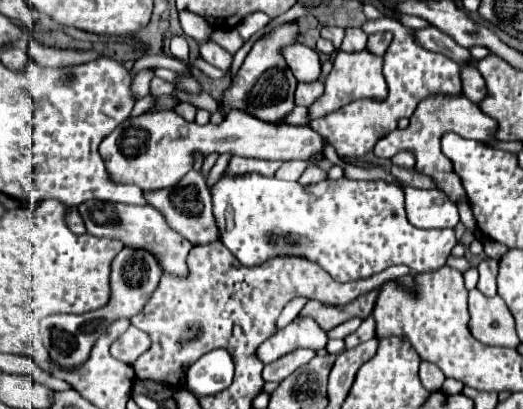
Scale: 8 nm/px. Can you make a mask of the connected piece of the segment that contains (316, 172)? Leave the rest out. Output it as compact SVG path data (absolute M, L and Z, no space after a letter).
M309 165L303 173L303 177L299 179L299 183L301 185L313 185L313 183L319 183L323 179L327 179L327 171L323 171L319 165Z

